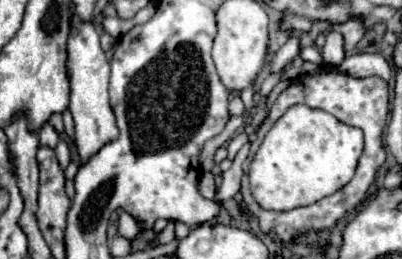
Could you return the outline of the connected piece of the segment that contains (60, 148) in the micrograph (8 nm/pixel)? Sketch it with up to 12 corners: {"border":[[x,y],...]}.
{"border":[[60,139],[55,152],[65,170],[71,160],[69,144]]}

